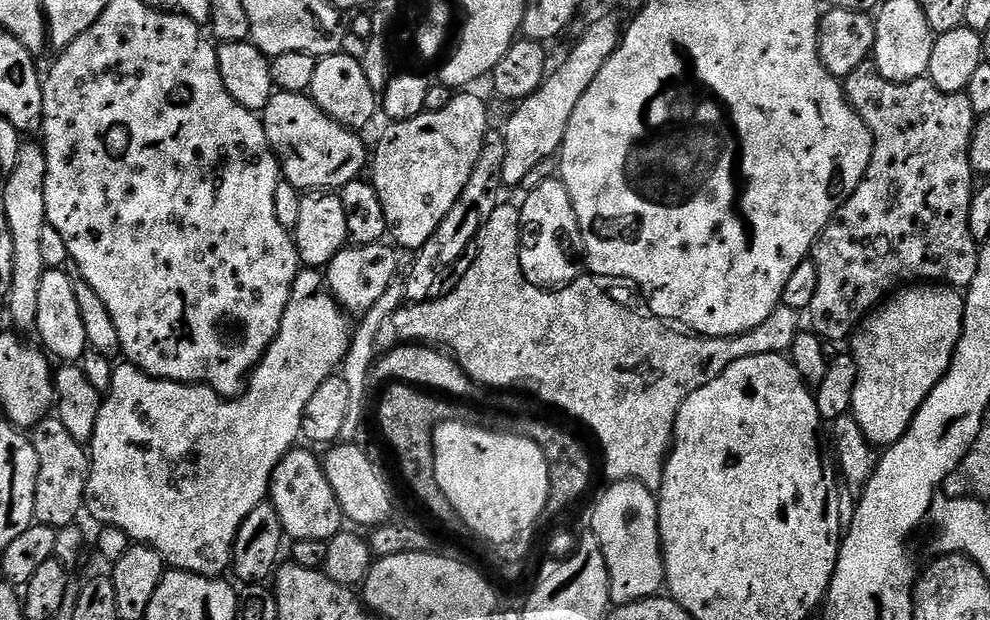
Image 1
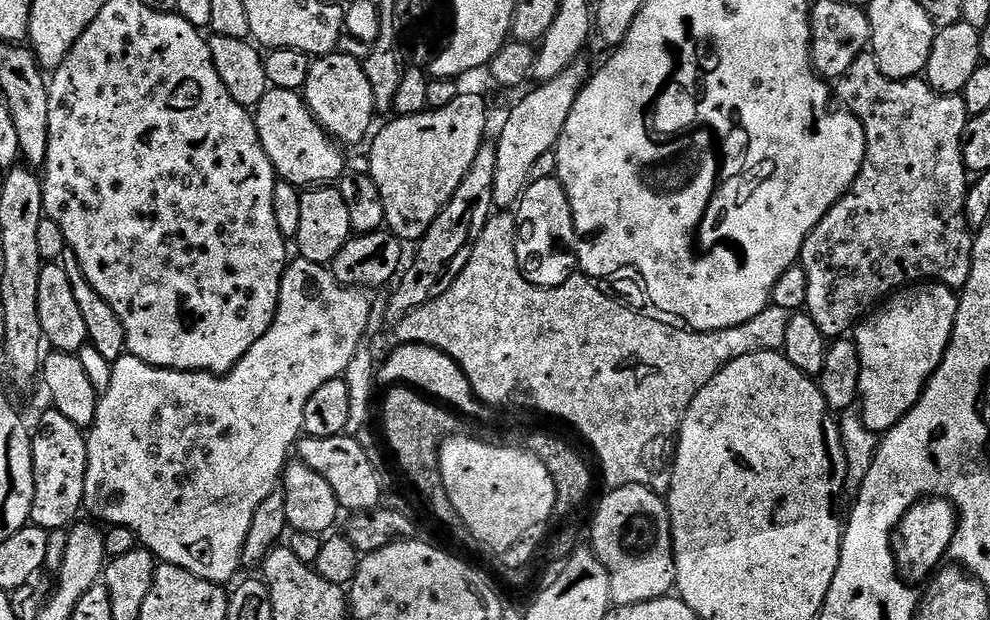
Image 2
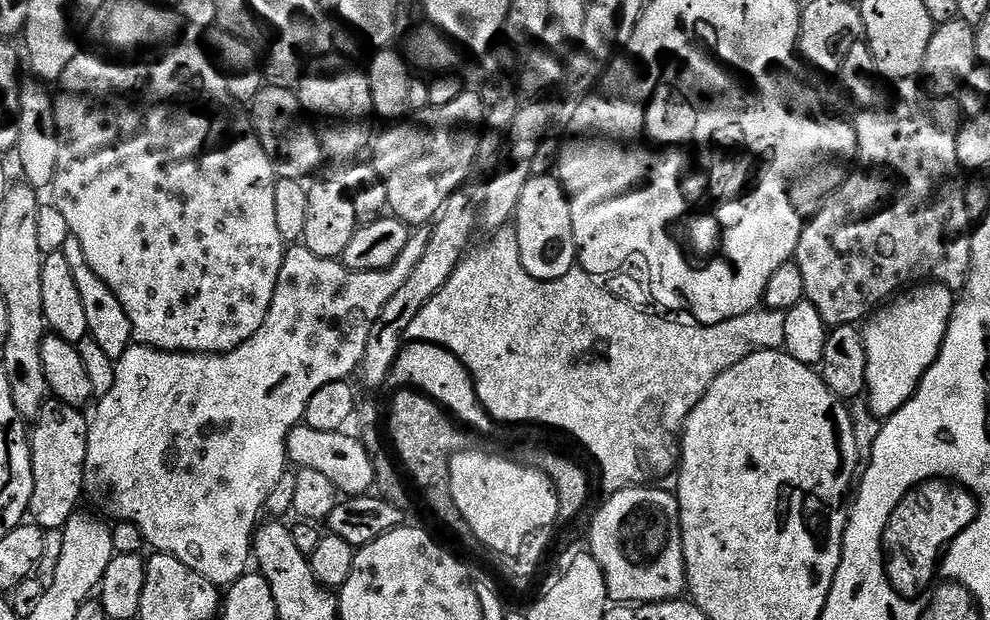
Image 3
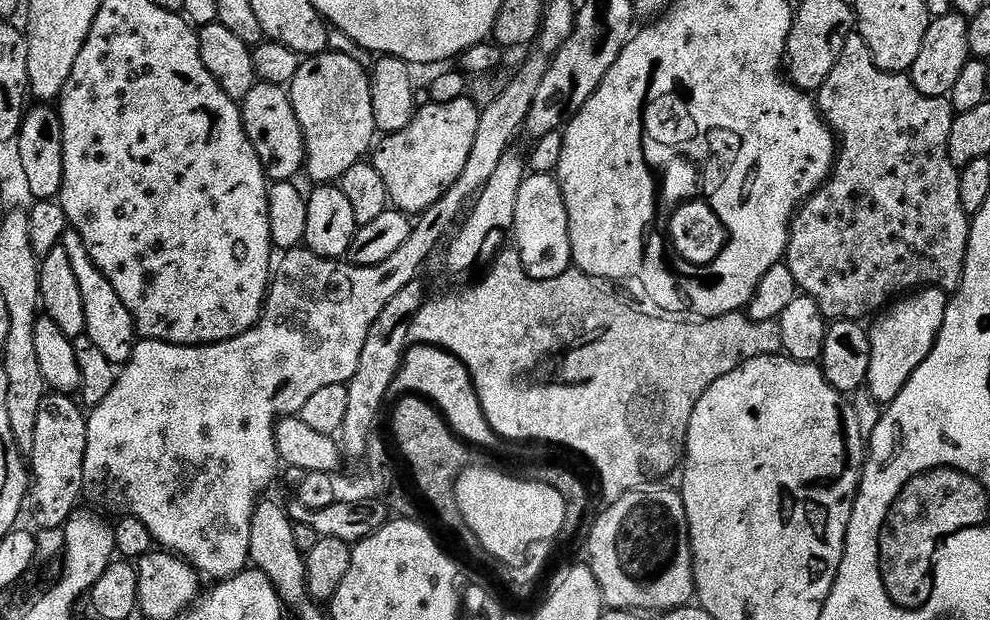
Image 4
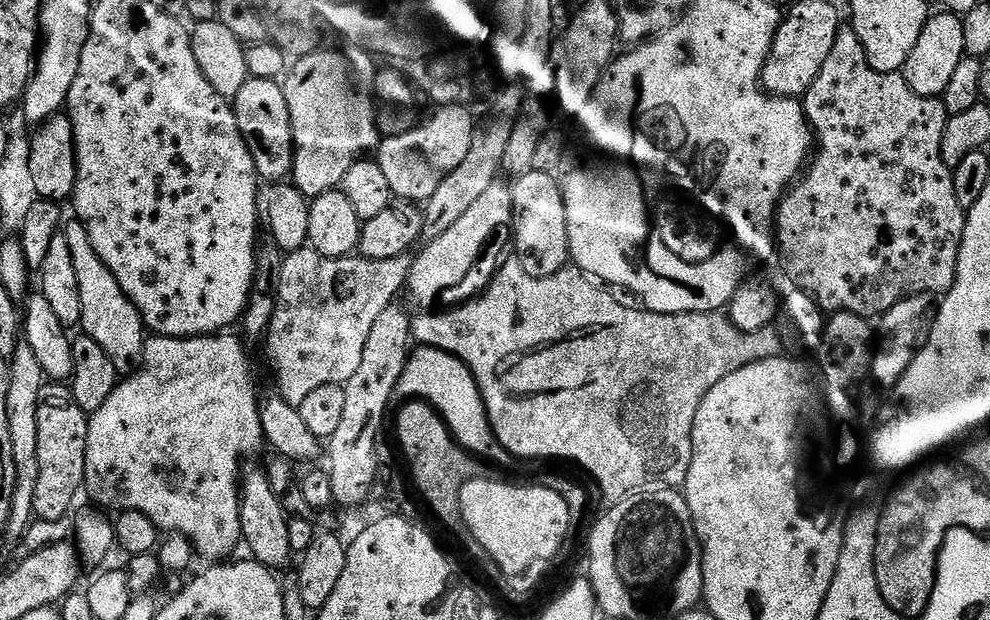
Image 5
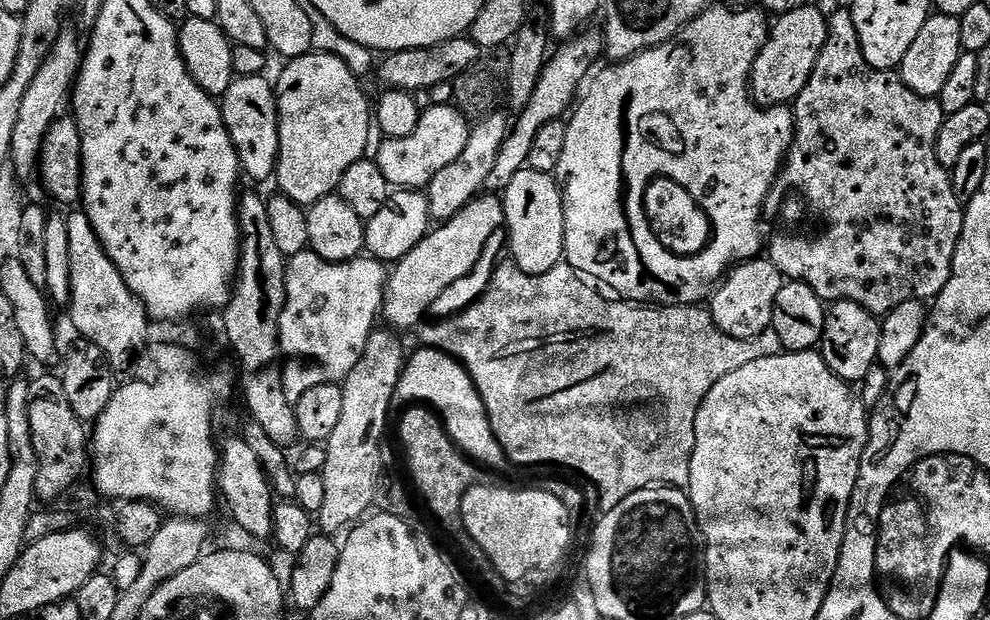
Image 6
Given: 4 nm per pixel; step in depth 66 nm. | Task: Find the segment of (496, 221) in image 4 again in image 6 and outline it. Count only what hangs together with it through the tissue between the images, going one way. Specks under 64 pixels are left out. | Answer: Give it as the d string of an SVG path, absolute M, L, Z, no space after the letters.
M481 194L472 200L454 218L443 221L439 226L433 227L428 235L406 254L406 258L395 261L394 267L388 274L388 285L384 287L384 306L382 309L383 319L388 319L393 329L415 329L425 319L428 307L443 294L447 288L452 288L463 276L468 276L476 268L476 263L484 256L484 247L492 240L496 231L505 227L504 202L499 195Z

